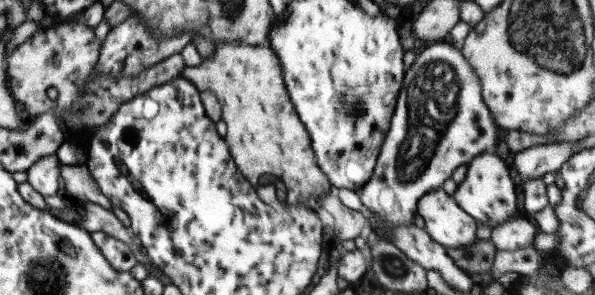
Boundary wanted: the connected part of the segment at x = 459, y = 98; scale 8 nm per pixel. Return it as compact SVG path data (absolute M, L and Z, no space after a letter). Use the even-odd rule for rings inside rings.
M446 39L427 46L404 73L391 125L387 129L372 175L357 192L363 205L377 216L377 227L371 229L381 240L389 241L391 226L411 224L417 214L417 200L423 194L439 188L461 165L469 164L475 156L495 152L500 147L500 127L487 110L481 97L481 84L459 49Z

